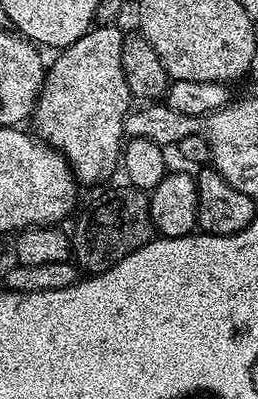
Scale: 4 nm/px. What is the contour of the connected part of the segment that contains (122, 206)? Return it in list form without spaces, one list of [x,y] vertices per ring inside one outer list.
[[[123,185],[117,191],[104,195],[80,220],[76,228],[71,228],[71,258],[77,268],[88,275],[97,275],[110,269],[122,257],[137,251],[154,237],[152,218],[150,217],[149,196],[139,187]]]

